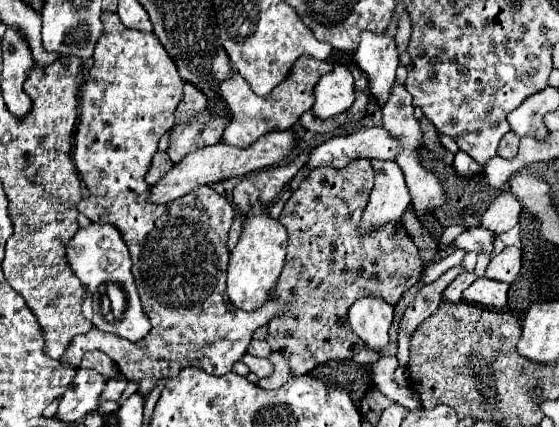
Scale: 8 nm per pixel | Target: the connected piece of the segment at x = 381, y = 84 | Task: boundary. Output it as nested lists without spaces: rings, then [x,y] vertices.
[[[362,31],[354,61],[368,75],[370,91],[378,103],[386,103],[390,87],[396,79],[396,67],[400,63],[394,37],[390,33]]]

